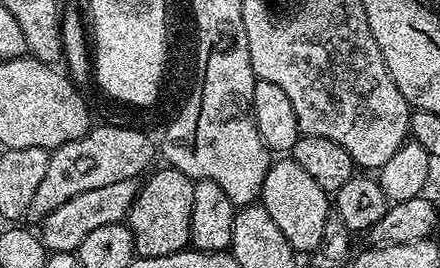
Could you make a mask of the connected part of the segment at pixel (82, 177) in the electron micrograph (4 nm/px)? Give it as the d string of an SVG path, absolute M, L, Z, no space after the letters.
M92 126L77 141L69 141L50 152L49 169L45 169L45 181L41 181L41 189L37 189L33 196L30 218L42 220L44 215L57 209L57 205L65 205L65 201L77 197L77 193L89 193L89 189L101 189L101 185L109 185L113 181L142 176L152 166L154 155L157 155L156 144L154 147L150 137L135 127Z

